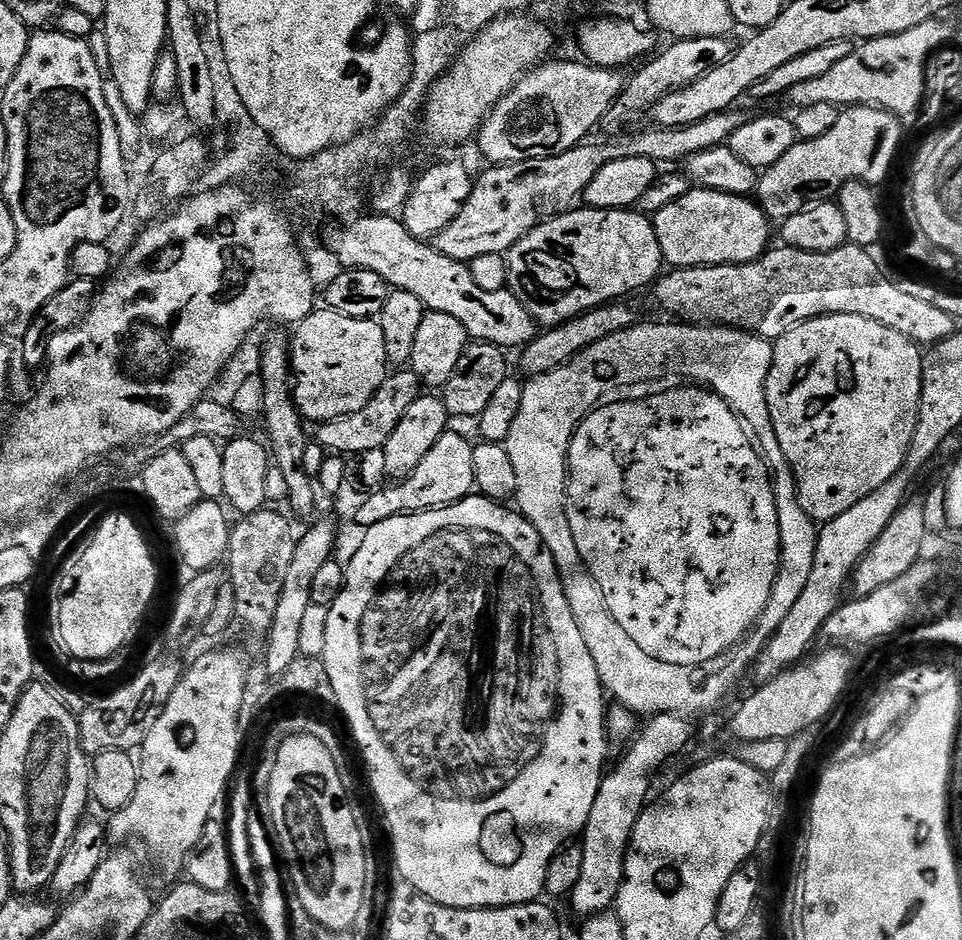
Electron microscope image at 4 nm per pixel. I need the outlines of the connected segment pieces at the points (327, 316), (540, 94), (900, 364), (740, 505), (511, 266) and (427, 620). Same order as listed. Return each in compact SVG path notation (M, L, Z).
M317 307L290 336L296 409L305 421L337 420L354 410L362 410L390 374L386 338L375 320L346 318L330 309Z
M557 58L525 72L523 78L492 107L488 117L481 124L478 133L481 154L489 160L489 165L495 166L527 160L545 160L570 150L575 144L585 143L591 137L588 135L596 127L601 127L605 114L612 109L612 105L624 89L625 79L625 73L620 70L597 68L595 64Z
M858 314L819 316L802 322L778 337L772 349L774 358L770 366L770 374L766 378L766 406L770 406L770 422L774 422L774 434L778 434L782 454L786 454L786 462L796 479L798 502L802 502L802 510L806 510L806 514L810 514L812 520L817 522L833 520L838 518L838 514L850 510L850 506L862 502L866 494L874 494L878 486L886 486L886 482L890 482L890 478L894 478L894 474L898 474L898 470L906 462L906 454L912 445L914 430L918 422L922 394L924 358L921 349L910 338L898 334L898 330L890 330L890 326L882 326L882 322L874 322Z
M684 386L688 388L672 388L669 392L660 392L657 396L648 396L645 400L620 400L617 404L601 403L585 416L584 421L576 427L574 438L570 442L568 451L568 521L570 530L574 530L574 543L578 545L578 554L582 554L584 565L588 567L589 574L598 582L602 590L602 598L606 598L606 606L610 614L614 614L614 622L630 634L630 639L650 658L658 658L658 662L670 662L672 666L694 667L710 662L721 656L723 652L730 652L751 633L755 623L759 620L762 610L770 602L770 594L774 590L776 575L780 569L780 535L778 534L778 506L774 506L774 490L772 489L772 475L768 473L768 465L764 463L749 431L743 420L736 415L736 411L714 391L704 386Z
M576 206L558 216L545 219L536 229L522 237L506 254L508 261L508 291L526 306L536 319L537 325L545 329L564 324L591 308L628 298L639 288L647 289L661 275L666 261L662 246L658 246L656 225L640 213L640 210L619 208L598 210L587 206Z
M473 494L473 495L470 495L470 496L468 496L468 497L466 497L466 499L464 499L464 500L459 500L459 501L458 501L458 503L456 503L456 504L451 504L451 505L450 505L450 506L446 506L446 507L445 507L445 508L432 508L432 509L430 509L430 510L429 510L429 512L414 512L414 513L411 513L411 514L405 514L405 515L402 515L402 516L391 516L391 517L390 517L390 518L386 518L386 519L385 519L385 520L378 520L378 521L375 521L375 522L374 522L374 523L372 523L372 524L371 524L371 526L369 526L369 528L368 528L368 529L367 529L367 530L366 530L366 531L365 531L365 532L364 532L364 533L363 533L363 535L364 535L364 541L362 541L362 542L361 542L361 544L360 544L360 545L358 545L358 546L357 546L357 548L356 548L356 553L354 553L354 554L353 554L353 556L352 556L352 561L350 561L350 562L349 562L349 561L347 561L347 564L346 564L346 571L345 571L345 573L344 573L344 592L343 592L343 593L342 593L342 594L338 594L338 598L337 598L337 599L336 599L336 601L334 601L334 603L333 603L333 604L332 604L332 607L331 607L331 608L329 608L329 609L328 609L328 617L326 617L326 618L325 618L325 620L324 620L324 621L322 621L322 628L324 628L324 654L322 654L322 661L323 661L323 664L324 664L324 666L325 666L325 668L326 668L326 673L328 673L328 674L329 674L329 678L330 678L330 684L331 684L331 686L333 686L333 688L334 688L334 694L335 694L335 695L336 695L336 701L335 701L335 703L334 703L334 704L335 704L335 707L336 707L336 708L338 708L338 707L340 707L340 708L341 708L341 710L342 710L342 711L344 711L344 716L345 716L345 718L346 718L346 719L348 719L348 728L349 728L349 730L350 730L350 731L352 731L352 736L353 736L353 738L354 738L354 739L356 739L356 744L357 744L357 746L358 746L358 747L360 747L360 752L361 752L361 754L362 754L362 755L364 755L364 764L365 764L365 766L366 766L366 767L368 767L368 780L369 780L369 782L370 782L370 783L372 783L372 792L373 792L373 794L374 794L374 795L376 795L376 800L377 800L377 802L378 802L378 803L380 803L380 808L381 808L381 810L382 810L382 811L384 811L384 820L385 820L385 822L386 822L386 823L388 823L388 832L389 832L389 834L390 834L390 835L392 835L392 856L393 856L393 858L394 858L394 859L396 859L396 868L397 868L397 870L398 870L398 871L400 871L400 877L399 877L399 879L400 879L400 880L401 880L401 881L403 881L403 883L405 883L405 884L409 884L409 885L410 885L410 886L411 886L411 887L412 887L412 888L415 888L415 889L416 889L416 891L417 891L417 892L421 892L421 893L422 893L422 894L423 894L423 895L424 895L424 896L425 896L425 897L426 897L426 898L430 898L430 899L431 899L431 900L433 900L433 901L434 901L434 902L438 902L438 903L439 903L439 904L441 904L441 905L442 905L442 906L450 906L450 907L451 907L451 908L509 908L509 907L510 907L510 906L514 906L514 905L515 905L515 904L530 904L530 903L533 903L533 902L536 902L536 901L539 901L539 900L540 900L540 899L541 899L541 897L543 897L543 896L544 896L544 895L545 895L545 891L544 891L544 883L545 883L545 882L546 882L546 870L547 870L547 869L548 869L548 867L549 867L549 866L550 866L550 858L554 858L554 854L555 854L555 853L556 853L556 851L557 851L557 850L558 850L558 849L560 849L560 847L562 847L562 845L563 845L563 844L564 844L564 843L565 843L565 842L568 842L568 841L571 841L571 840L572 840L572 839L573 839L573 838L576 838L576 837L579 837L579 836L580 836L580 835L581 835L581 833L583 833L583 830L584 830L584 827L585 827L585 826L586 826L586 822L587 822L587 821L588 821L588 819L589 819L589 818L590 818L590 810L591 810L591 808L593 808L593 807L594 807L594 798L598 798L598 786L599 786L599 785L600 785L600 782L601 782L601 780L603 780L603 779L604 779L604 774L605 774L605 771L606 771L606 764L605 764L605 765L604 765L604 759L606 759L606 758L607 758L607 756L608 756L608 744L609 744L609 745L610 745L610 737L609 737L609 735L608 735L608 733L607 733L607 731L606 731L606 703L605 703L605 704L604 704L604 700L605 700L605 701L606 701L606 693L605 693L605 690L604 690L604 683L603 683L603 682L602 682L602 681L600 681L600 679L599 679L599 678L598 678L598 666L594 666L594 658L590 658L590 650L586 650L586 641L585 641L585 640L584 640L584 639L582 639L582 630L578 630L578 622L574 622L574 614L570 614L570 602L566 602L566 594L565 594L565 593L564 593L564 587L563 587L563 586L562 586L562 582L561 582L561 581L560 581L560 571L558 571L558 569L557 569L557 568L556 568L556 563L555 563L555 562L554 562L554 558L553 558L553 557L552 557L552 555L550 555L550 553L548 553L548 551L547 551L547 550L546 550L546 546L545 546L545 545L544 545L544 543L543 543L543 542L542 542L542 538L541 538L541 537L540 537L540 535L539 535L539 534L538 534L538 530L534 530L534 526L530 526L530 522L529 522L529 521L528 521L528 519L526 519L526 518L525 518L525 517L524 517L524 516L522 516L522 515L520 515L520 513L519 513L519 511L516 511L516 510L513 510L513 509L512 509L512 508L511 508L511 507L509 507L509 508L510 508L510 509L508 509L508 506L505 506L505 505L504 505L504 504L503 504L503 503L500 503L500 502L497 502L497 501L495 501L495 500L490 500L490 499L488 499L488 497L486 497L486 496L482 496L482 495L479 495L479 494Z

